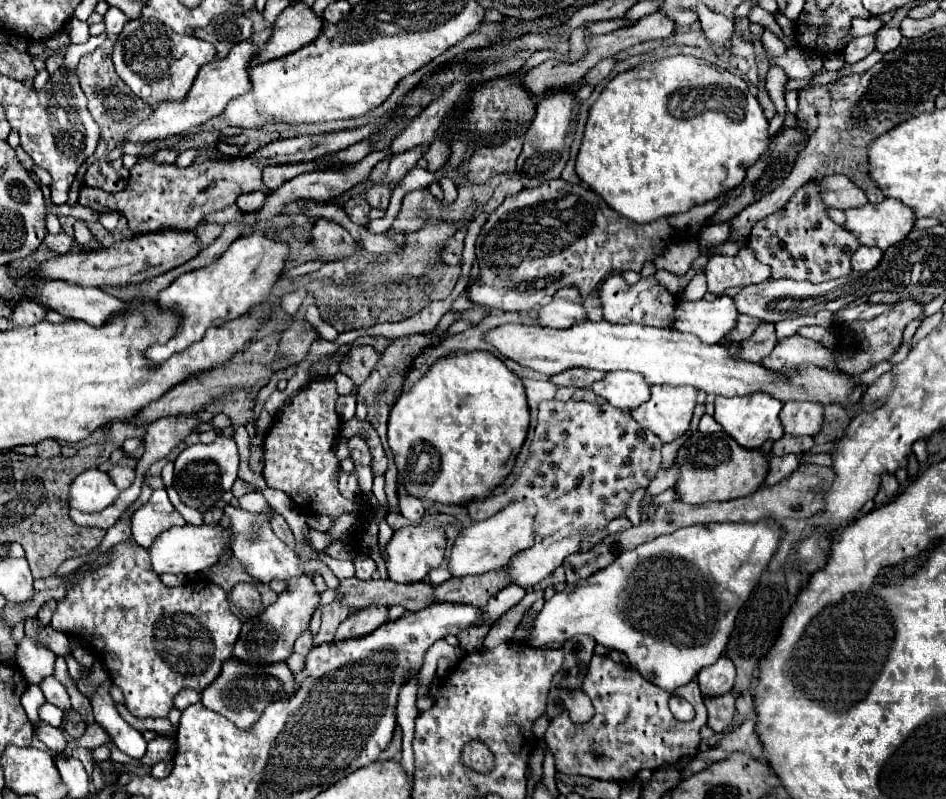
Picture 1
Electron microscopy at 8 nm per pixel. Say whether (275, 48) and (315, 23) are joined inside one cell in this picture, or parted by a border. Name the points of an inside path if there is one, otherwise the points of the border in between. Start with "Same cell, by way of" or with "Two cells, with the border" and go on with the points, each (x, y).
Same cell, by way of (294, 38)

